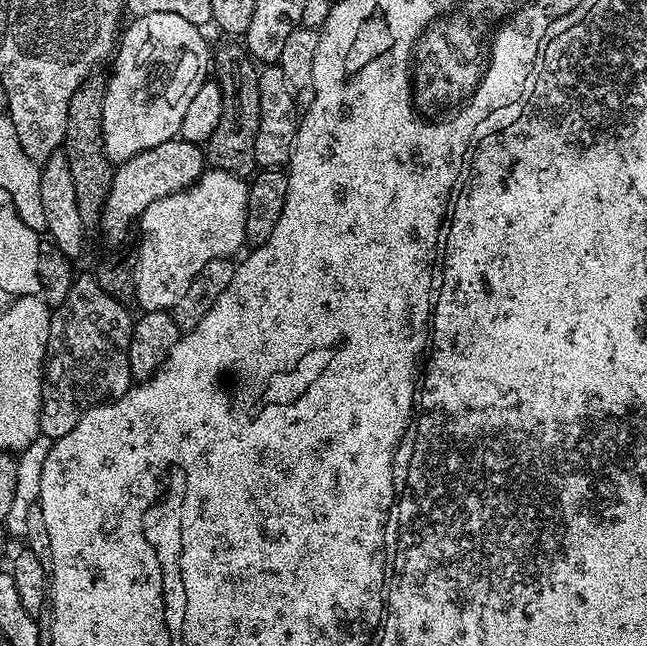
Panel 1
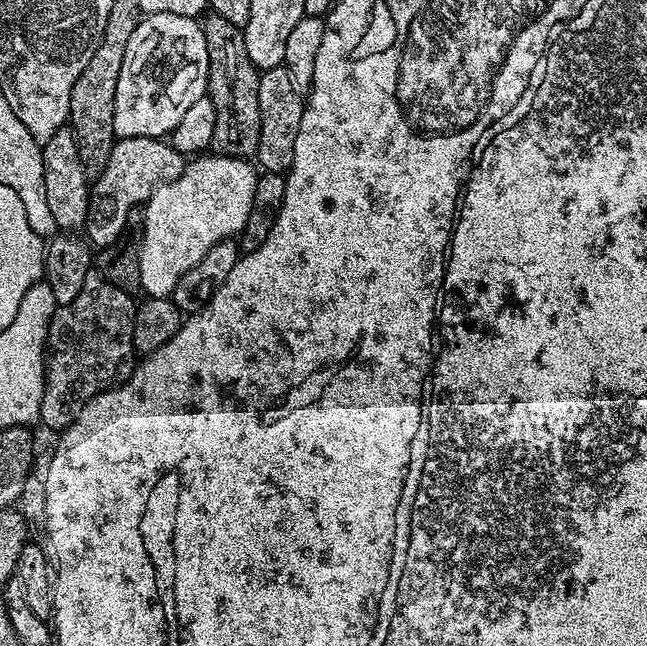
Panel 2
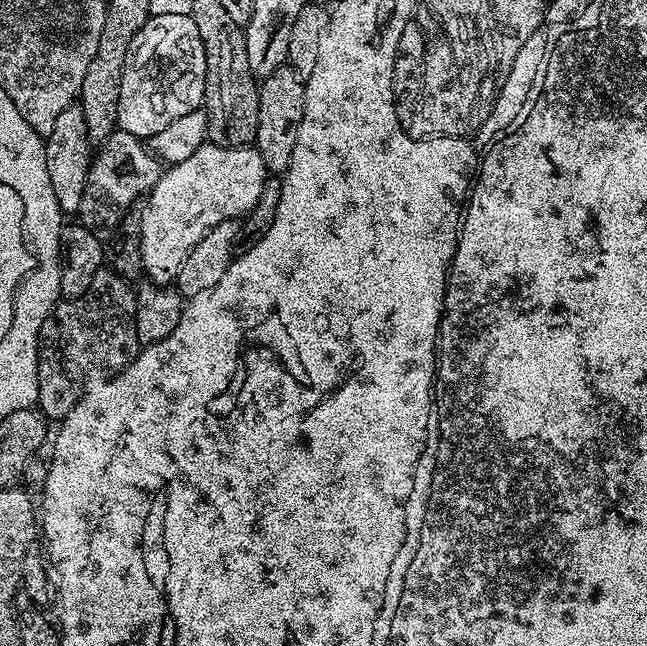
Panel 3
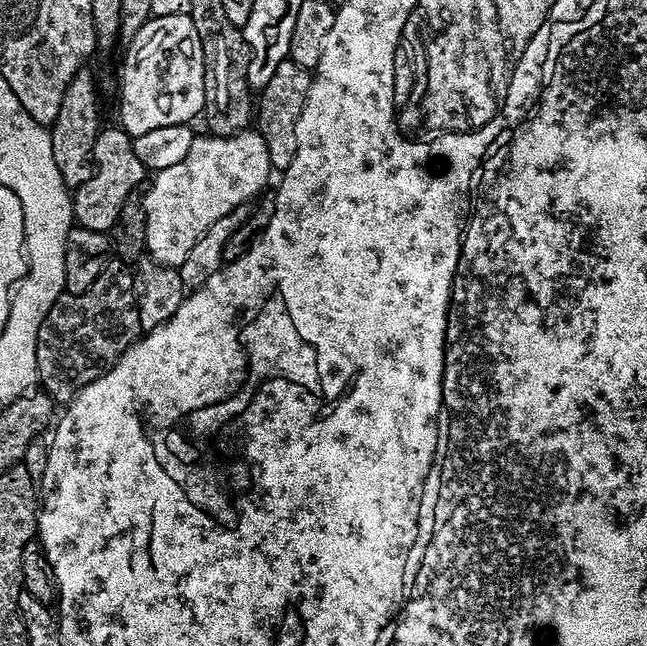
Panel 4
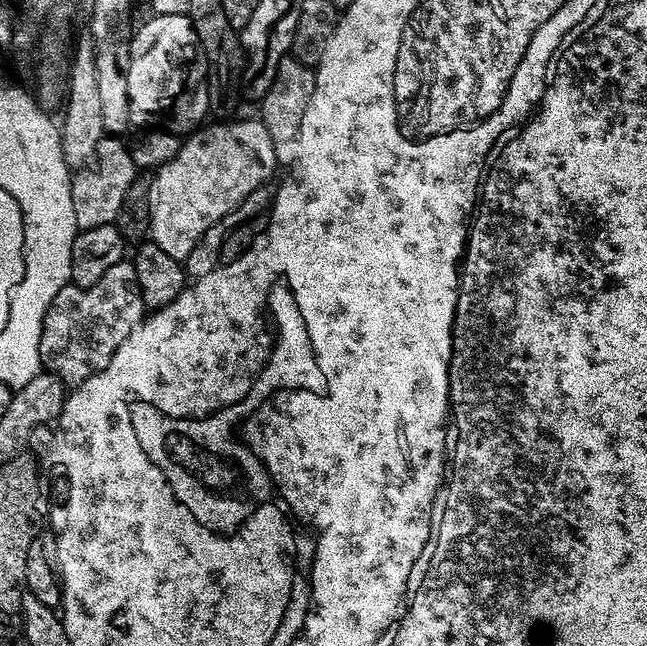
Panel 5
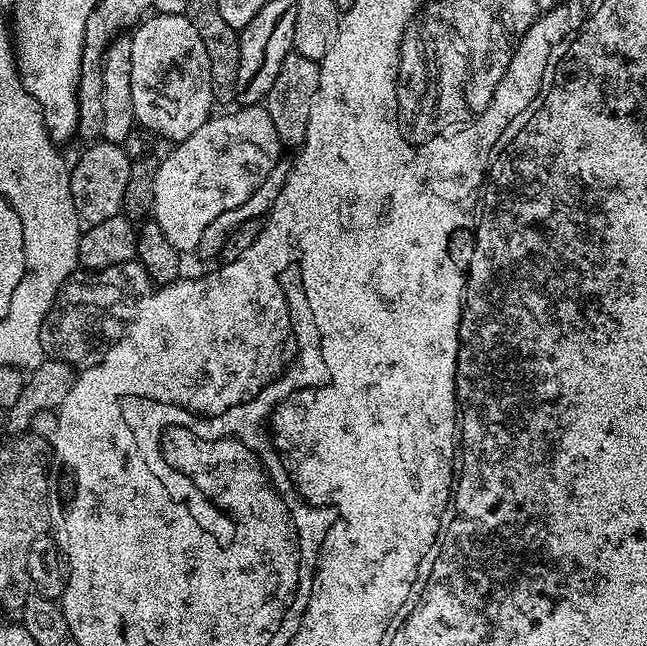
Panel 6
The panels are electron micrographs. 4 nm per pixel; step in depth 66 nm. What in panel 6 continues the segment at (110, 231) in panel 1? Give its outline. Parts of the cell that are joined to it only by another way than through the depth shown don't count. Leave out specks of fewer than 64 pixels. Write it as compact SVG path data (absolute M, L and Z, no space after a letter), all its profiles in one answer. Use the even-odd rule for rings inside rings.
M92 142L70 168L70 194L74 198L74 210L78 214L81 229L98 226L106 218L121 215L122 198L126 194L126 181L130 179L133 160L119 144Z

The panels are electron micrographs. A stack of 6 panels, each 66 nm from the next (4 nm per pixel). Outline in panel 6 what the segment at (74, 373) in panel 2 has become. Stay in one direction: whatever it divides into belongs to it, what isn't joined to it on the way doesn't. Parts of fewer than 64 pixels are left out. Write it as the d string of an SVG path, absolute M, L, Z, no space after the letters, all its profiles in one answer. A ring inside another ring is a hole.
M137 259L115 264L85 277L85 280L77 279L61 286L42 322L40 335L45 357L66 362L73 370L83 370L102 362L113 342L123 338L124 329L154 288Z

